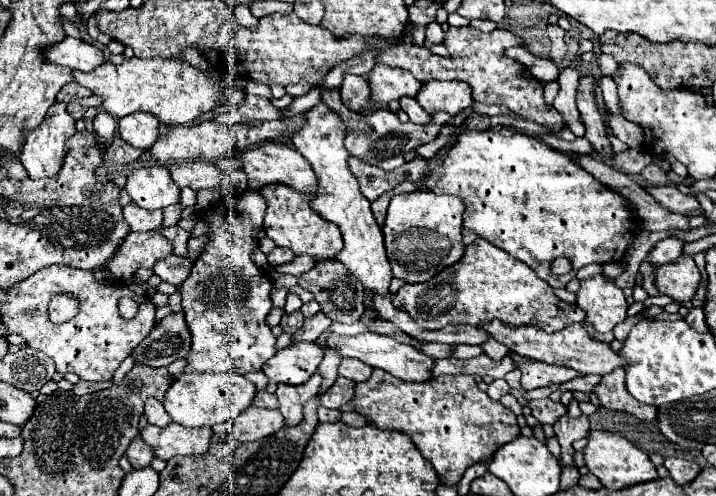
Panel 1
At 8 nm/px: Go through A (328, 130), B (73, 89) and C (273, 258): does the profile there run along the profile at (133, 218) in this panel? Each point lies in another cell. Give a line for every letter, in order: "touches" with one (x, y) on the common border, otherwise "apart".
A: apart
B: apart
C: apart

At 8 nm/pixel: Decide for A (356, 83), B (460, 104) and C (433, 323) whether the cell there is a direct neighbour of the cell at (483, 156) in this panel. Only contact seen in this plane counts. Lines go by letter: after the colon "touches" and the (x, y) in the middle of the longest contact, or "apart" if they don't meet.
A: apart
B: apart
C: touches (517, 259)

